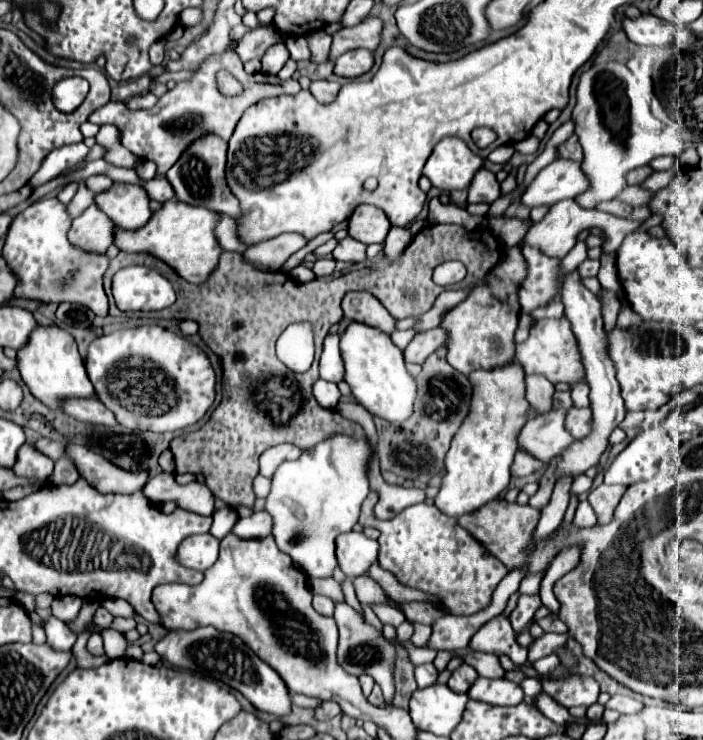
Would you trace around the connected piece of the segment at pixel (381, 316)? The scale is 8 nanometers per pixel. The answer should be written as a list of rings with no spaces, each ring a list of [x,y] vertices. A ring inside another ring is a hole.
[[[348,292],[342,300],[344,316],[352,322],[362,322],[366,326],[378,328],[388,336],[396,332],[396,318],[388,314],[388,310],[372,296],[370,292]]]

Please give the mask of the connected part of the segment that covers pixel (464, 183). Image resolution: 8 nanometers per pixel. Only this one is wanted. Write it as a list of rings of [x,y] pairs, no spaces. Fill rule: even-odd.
[[[448,136],[442,138],[432,150],[424,176],[430,178],[432,186],[452,192],[466,190],[474,178],[474,174],[484,166],[484,158],[472,154],[472,150],[458,138]]]

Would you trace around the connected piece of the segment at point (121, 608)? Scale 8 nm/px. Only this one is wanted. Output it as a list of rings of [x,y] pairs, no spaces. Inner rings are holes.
[[[104,598],[100,604],[102,604],[108,612],[112,612],[114,616],[134,616],[132,606],[130,606],[126,600],[122,600],[122,598]]]

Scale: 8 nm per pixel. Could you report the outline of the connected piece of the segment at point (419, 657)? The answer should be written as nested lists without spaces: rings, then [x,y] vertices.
[[[411,640],[398,643],[407,651],[409,659],[415,666],[433,662],[437,655],[437,651],[424,647],[417,647]]]

